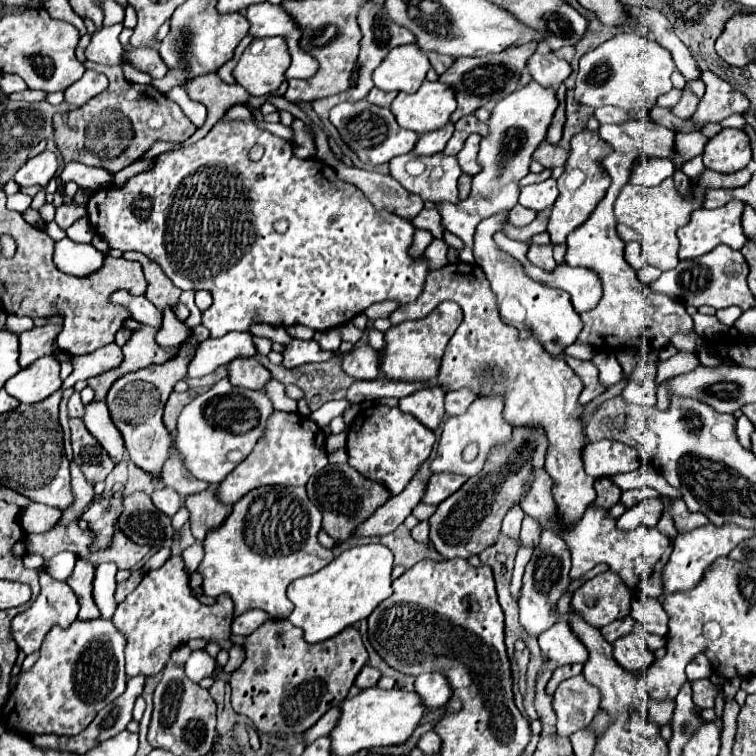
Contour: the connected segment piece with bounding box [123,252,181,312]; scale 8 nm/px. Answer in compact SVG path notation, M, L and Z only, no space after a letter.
M125 252L123 254L127 260L137 260L143 264L143 272L145 272L145 280L147 280L147 296L151 298L151 302L155 302L155 306L163 312L165 308L173 308L179 302L181 290L163 274L161 266L153 260L149 260L145 254L139 252Z

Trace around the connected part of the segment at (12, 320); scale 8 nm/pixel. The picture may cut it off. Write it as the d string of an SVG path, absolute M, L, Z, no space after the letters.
M7 316L7 324L5 324L5 328L11 330L11 332L15 332L15 334L31 330L33 326L35 324L33 324L31 318L19 318L19 316Z

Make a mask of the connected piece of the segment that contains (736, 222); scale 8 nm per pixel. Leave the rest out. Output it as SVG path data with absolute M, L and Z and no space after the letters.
M731 200L725 206L715 208L715 210L707 210L707 208L693 210L689 222L677 230L677 236L681 240L679 260L691 260L691 258L703 256L719 244L727 244L735 250L741 250L743 244L747 242L747 238L741 230L741 214L743 214L743 202L739 202L739 200Z

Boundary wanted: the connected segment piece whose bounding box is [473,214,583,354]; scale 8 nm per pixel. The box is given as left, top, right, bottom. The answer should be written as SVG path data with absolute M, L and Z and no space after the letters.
M497 214L491 218L485 218L475 232L475 262L485 270L489 282L491 282L491 290L497 296L497 306L501 312L503 322L523 330L529 328L533 332L533 336L541 338L543 346L551 352L551 354L563 354L563 348L573 344L575 338L579 336L579 330L583 328L583 322L579 318L579 314L575 314L575 308L571 306L569 294L563 290L555 290L549 286L543 286L539 282L533 282L521 262L517 262L513 256L509 256L507 252L501 252L495 242L493 242L493 234L499 230L501 222L507 218L507 214Z

